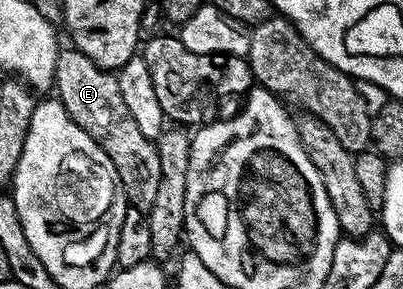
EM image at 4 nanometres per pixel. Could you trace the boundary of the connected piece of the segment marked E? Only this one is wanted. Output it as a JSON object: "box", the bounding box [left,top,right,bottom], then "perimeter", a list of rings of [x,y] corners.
{"box":[54,47,161,213],"perimeter":[[[63,47],[59,50],[57,59],[57,71],[55,72],[54,88],[59,89],[57,100],[65,107],[67,114],[102,147],[105,155],[113,159],[113,167],[117,167],[119,182],[123,184],[123,194],[127,196],[127,203],[130,208],[140,209],[142,213],[148,213],[153,207],[157,196],[157,186],[161,183],[161,159],[155,150],[155,142],[145,139],[133,115],[129,115],[129,107],[125,107],[125,99],[121,99],[119,90],[119,79],[114,72],[97,67],[89,55],[85,55],[74,47]]]}

